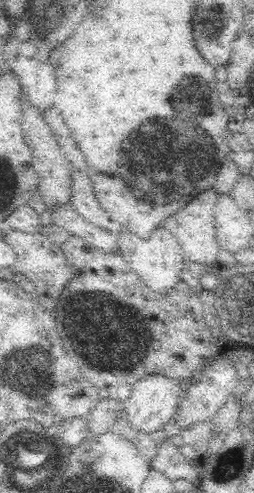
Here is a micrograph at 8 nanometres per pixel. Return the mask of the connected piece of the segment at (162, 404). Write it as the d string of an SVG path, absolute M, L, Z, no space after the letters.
M148 375L146 379L137 383L138 385L131 389L130 403L122 403L126 405L128 423L134 431L142 431L146 435L150 435L154 431L161 431L166 424L173 422L176 416L183 386L162 375Z

